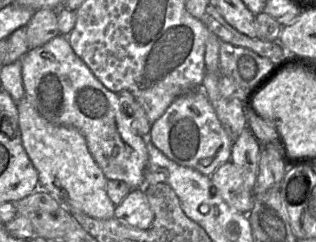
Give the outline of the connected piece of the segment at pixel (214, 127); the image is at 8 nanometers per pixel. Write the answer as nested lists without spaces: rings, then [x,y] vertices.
[[[202,89],[175,99],[164,114],[152,124],[150,139],[170,160],[207,176],[211,176],[218,167],[231,161],[233,142]]]

